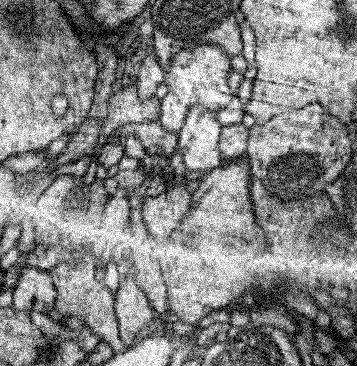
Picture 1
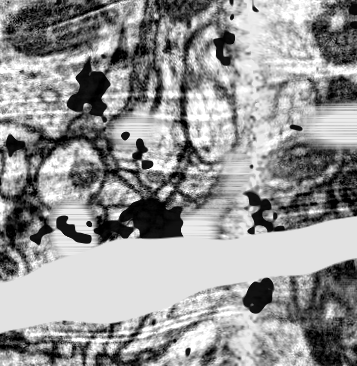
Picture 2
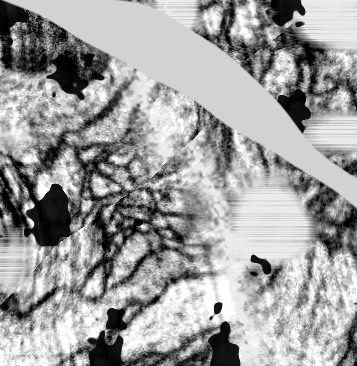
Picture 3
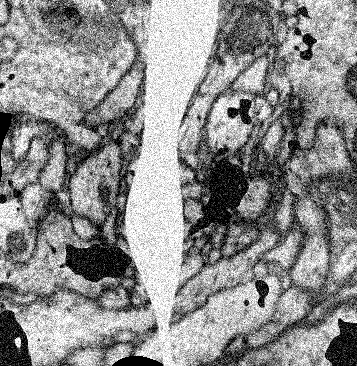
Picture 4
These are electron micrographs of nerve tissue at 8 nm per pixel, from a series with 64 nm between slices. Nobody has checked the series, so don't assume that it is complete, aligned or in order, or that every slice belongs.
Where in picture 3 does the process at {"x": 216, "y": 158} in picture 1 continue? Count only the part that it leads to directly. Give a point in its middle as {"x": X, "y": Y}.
{"x": 175, "y": 116}

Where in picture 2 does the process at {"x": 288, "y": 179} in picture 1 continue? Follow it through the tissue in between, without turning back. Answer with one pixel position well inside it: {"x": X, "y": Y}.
{"x": 299, "y": 155}

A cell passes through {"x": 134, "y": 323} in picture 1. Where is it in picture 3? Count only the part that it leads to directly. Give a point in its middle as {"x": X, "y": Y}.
{"x": 135, "y": 248}

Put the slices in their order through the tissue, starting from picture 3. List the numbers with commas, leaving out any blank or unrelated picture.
3, 4, 2, 1

